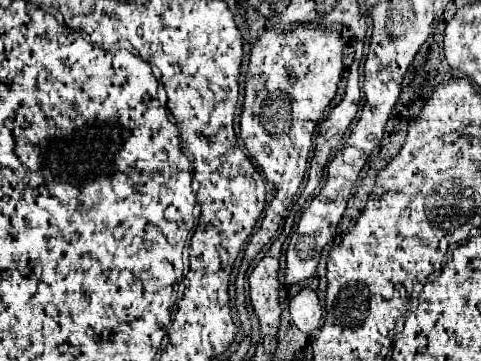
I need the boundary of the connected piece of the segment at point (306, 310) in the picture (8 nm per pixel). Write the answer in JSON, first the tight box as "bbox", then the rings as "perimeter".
{"bbox":[290,289,322,325],"perimeter":[[[302,289],[298,295],[292,297],[290,313],[298,325],[320,325],[322,307],[318,295],[310,289]]]}

